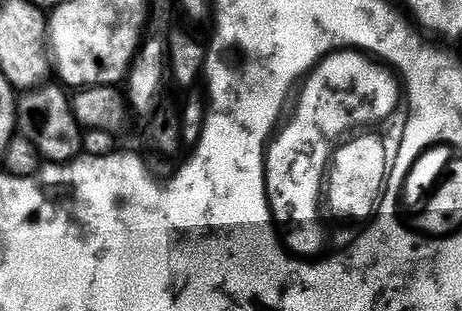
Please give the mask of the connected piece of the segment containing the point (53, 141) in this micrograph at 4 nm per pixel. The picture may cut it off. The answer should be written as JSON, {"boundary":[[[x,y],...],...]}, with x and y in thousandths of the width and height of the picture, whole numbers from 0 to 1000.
{"boundary":[[[108,260],[76,280],[39,318],[37,431],[48,434],[69,466],[78,466],[82,502],[108,531],[149,531],[180,495],[177,437],[182,415],[160,373],[154,309],[123,264]]]}

